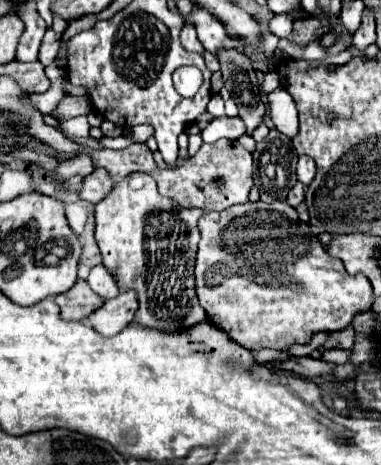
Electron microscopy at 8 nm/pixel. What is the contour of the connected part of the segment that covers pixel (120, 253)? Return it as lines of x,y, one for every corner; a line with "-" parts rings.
130,174
116,182
116,188
96,204
96,242
104,256
104,266
116,278
120,290
134,290
138,296
138,312
134,322
138,326
148,326
152,330
164,332
184,332
200,322
206,322
208,316
196,298
196,280
194,264
196,250
200,242
198,220
204,210
176,206
170,198
164,198
156,190
156,180
148,174

